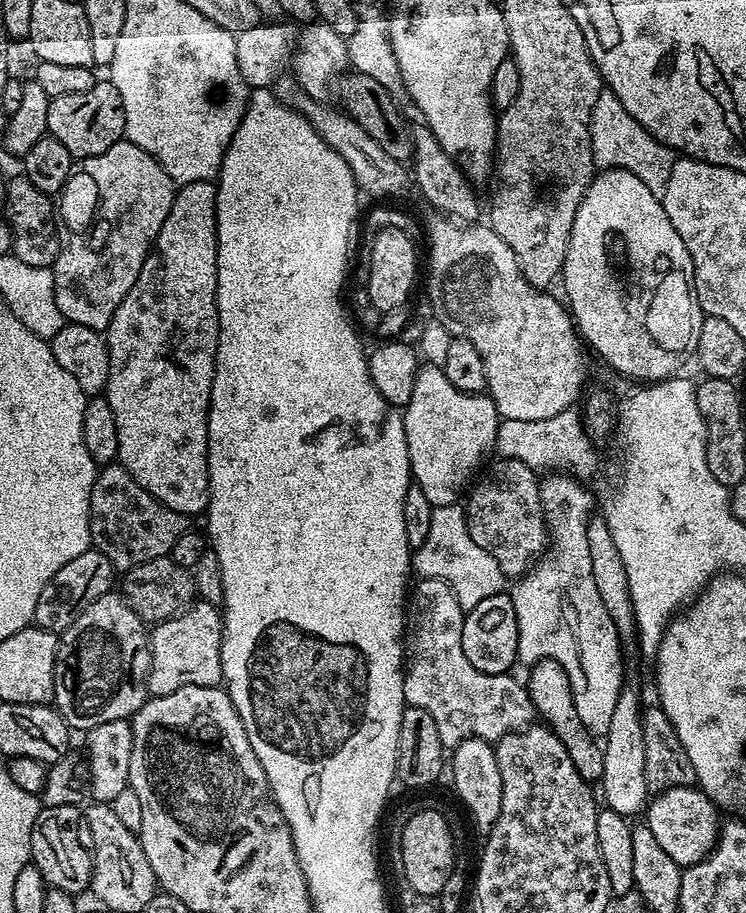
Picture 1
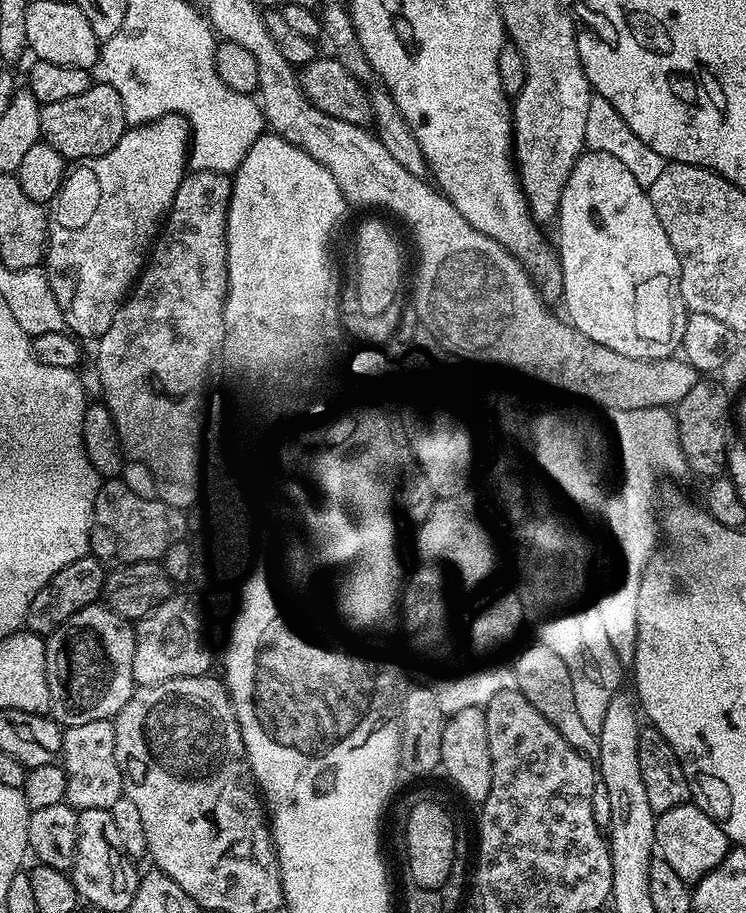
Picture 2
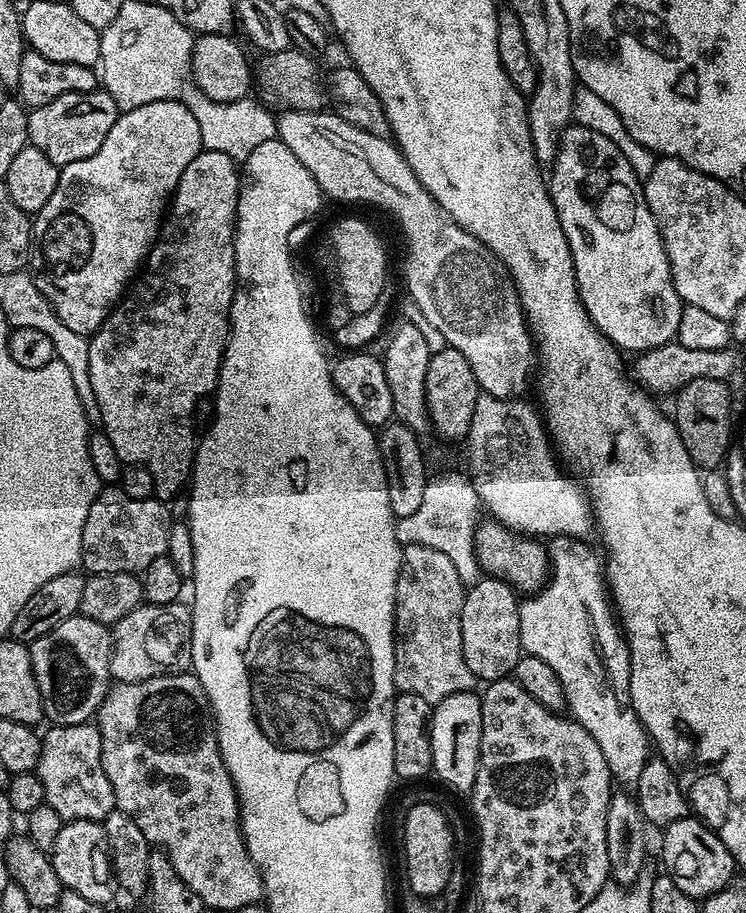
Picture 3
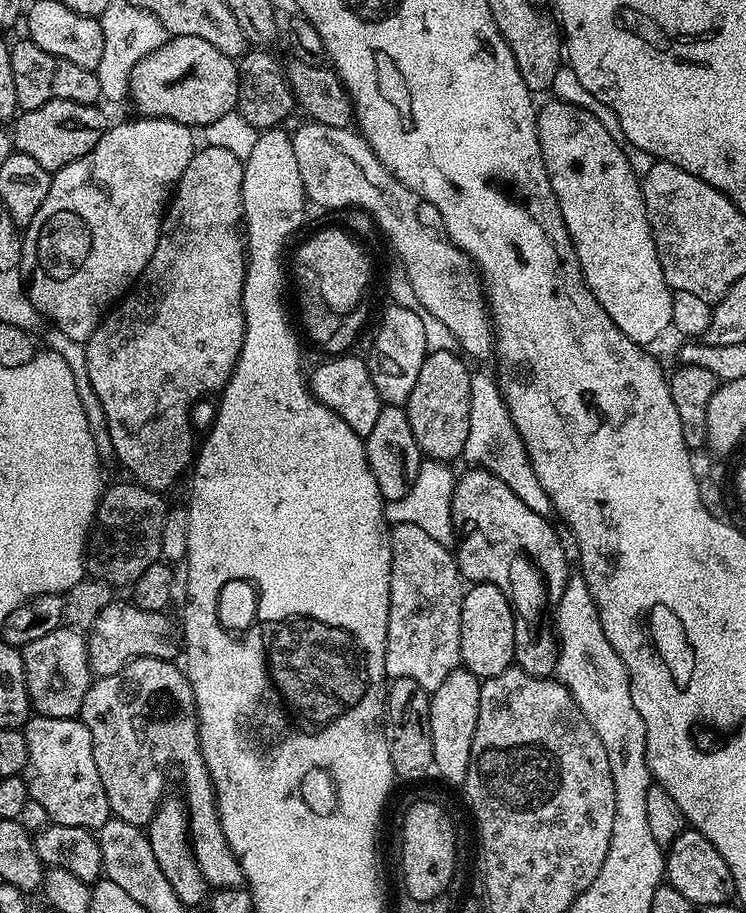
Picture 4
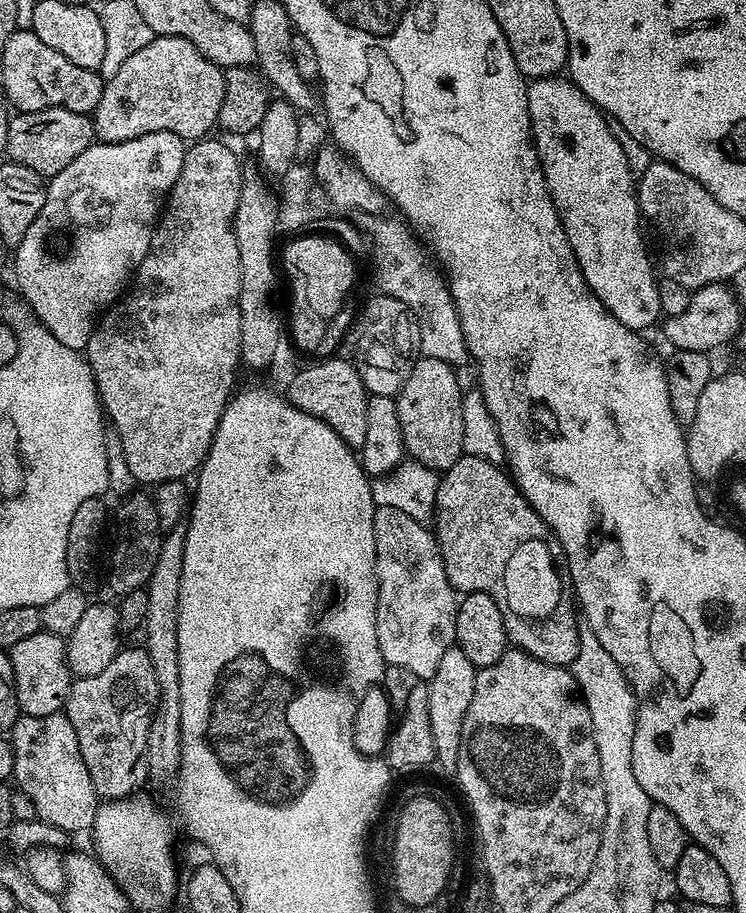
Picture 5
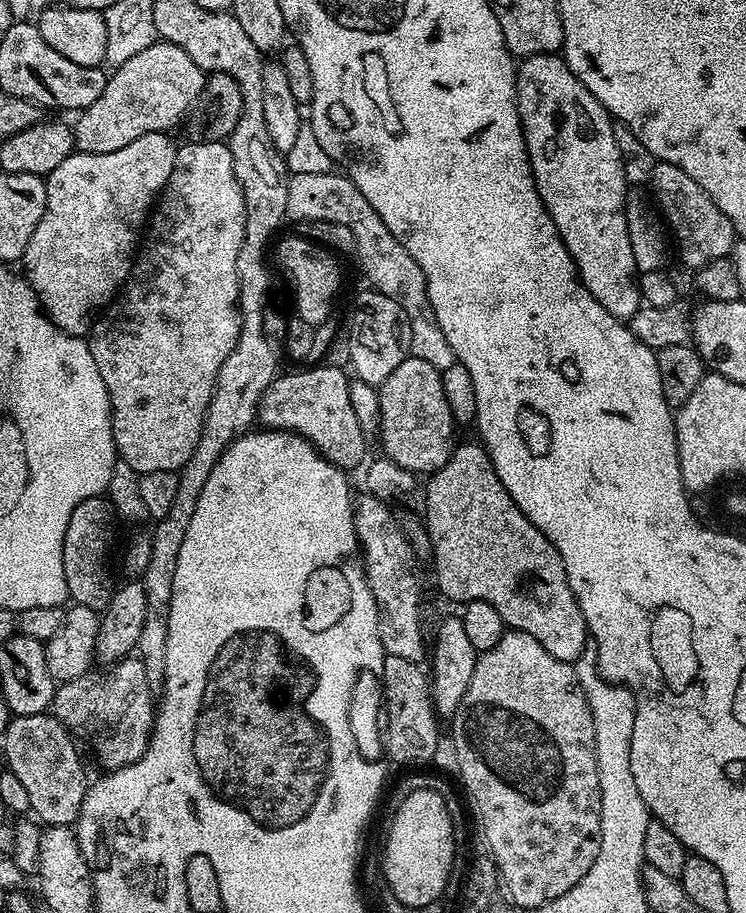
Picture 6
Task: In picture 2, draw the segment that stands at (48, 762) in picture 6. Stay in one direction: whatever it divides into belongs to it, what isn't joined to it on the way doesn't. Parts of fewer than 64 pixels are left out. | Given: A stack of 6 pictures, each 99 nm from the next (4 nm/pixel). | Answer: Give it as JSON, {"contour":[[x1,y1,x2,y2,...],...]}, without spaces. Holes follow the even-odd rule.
{"contour":[[112,720,85,722,82,726,64,728,59,759,66,774,66,803,80,812,107,808,124,796,122,774,118,770,118,758,114,758,114,730]]}

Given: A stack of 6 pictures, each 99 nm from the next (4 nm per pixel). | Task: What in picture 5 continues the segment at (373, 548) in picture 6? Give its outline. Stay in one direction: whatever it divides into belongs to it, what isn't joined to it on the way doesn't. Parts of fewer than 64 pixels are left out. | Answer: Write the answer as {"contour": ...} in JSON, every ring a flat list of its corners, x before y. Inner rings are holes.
{"contour":[[377,508,374,518,374,536,376,538,376,585,380,599,376,603,378,650,382,654,385,665,410,670,410,674,418,674,418,678,427,682,438,670,442,656,455,645,458,593,452,587,450,578,446,576,440,544,428,524,420,524,414,518,410,518,410,514,402,514,402,510]]}

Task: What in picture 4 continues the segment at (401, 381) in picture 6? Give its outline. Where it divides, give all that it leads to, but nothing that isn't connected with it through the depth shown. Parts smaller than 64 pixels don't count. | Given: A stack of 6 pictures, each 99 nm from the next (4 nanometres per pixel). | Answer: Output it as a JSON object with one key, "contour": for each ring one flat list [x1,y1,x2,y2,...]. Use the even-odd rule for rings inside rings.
{"contour":[[433,352,422,362,422,370,418,370,418,382,414,382,414,390,410,390,410,398,406,405,410,430,414,430,414,438,418,442,421,453,430,460,445,462,459,461,463,457,463,447,470,427,470,380,472,372,467,368,465,357,456,352]]}

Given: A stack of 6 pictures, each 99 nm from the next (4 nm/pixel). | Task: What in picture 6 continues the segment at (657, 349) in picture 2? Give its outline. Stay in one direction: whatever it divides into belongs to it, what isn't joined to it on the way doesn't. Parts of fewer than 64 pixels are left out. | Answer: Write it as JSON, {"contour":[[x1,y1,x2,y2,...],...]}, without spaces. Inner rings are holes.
{"contour":[[556,54,550,56,525,56,519,61,516,74,516,105,524,127,524,141,528,161,536,179,536,189,566,246,576,263,580,283,594,294,610,314,625,322,642,307,634,250,626,226,624,202,628,199,630,185,624,177,624,163,614,142,614,123,608,112,578,82,568,64]]}

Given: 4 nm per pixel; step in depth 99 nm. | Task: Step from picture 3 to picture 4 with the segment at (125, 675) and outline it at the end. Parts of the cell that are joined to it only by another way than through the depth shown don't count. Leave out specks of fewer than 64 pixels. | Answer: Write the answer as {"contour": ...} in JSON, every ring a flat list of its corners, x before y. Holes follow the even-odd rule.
{"contour":[[113,599,111,604,94,618,92,627,87,629,88,665,92,668,93,677,109,676,134,658,158,658,175,661,178,656,178,628,167,620,164,612,142,610,127,599]]}

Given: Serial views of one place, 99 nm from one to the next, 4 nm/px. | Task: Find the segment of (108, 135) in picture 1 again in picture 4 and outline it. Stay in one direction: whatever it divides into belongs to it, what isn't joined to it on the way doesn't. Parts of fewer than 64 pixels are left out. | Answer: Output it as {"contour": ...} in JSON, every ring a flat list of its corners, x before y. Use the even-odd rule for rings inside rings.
{"contour":[[69,100,46,102,46,106,38,106,38,110,21,111,11,125,12,142,15,151,30,154,38,166,55,174,60,168,70,166,78,158,90,154,94,146,98,146,98,138,107,132,110,120,96,104,83,104]]}

